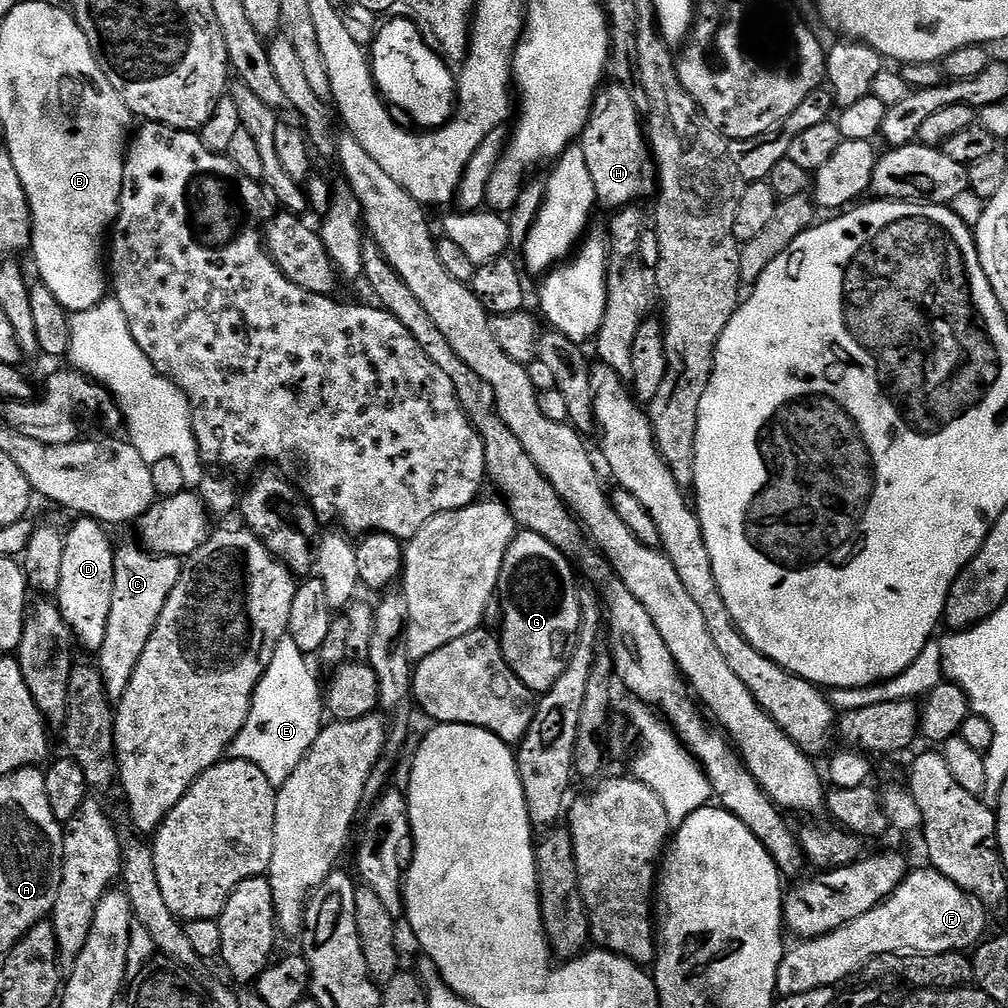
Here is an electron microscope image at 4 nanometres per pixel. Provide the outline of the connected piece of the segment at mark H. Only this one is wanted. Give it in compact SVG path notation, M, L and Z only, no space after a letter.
M605 83L592 102L592 115L578 141L586 154L590 178L594 178L596 199L608 210L635 205L643 196L651 197L658 181L642 120L636 117L636 104L624 88Z

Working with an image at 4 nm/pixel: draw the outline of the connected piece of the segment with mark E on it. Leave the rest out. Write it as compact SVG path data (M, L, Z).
M284 635L278 642L277 648L277 655L270 659L268 668L264 669L257 682L256 690L252 695L252 705L249 708L249 717L246 718L241 732L234 738L230 752L235 759L245 760L258 766L258 770L266 774L270 783L279 786L286 782L286 778L290 778L290 774L294 774L298 762L302 762L310 746L314 746L326 720L326 704L322 699L322 684L320 686L316 681L316 676L308 665L309 657L302 650L298 650L298 642Z

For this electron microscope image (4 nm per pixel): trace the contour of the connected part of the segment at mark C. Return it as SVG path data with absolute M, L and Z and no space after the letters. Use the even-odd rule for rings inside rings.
M137 545L119 547L114 556L114 588L112 588L112 603L110 613L106 624L106 634L100 649L96 651L96 667L103 680L104 691L111 701L117 702L123 696L128 682L134 672L134 668L144 651L144 646L148 642L157 619L164 608L165 600L176 586L176 582L181 576L183 561L177 556L153 556L151 553L145 553Z

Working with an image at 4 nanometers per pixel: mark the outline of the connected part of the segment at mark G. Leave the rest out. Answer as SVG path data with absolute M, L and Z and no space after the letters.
M517 531L506 550L498 585L502 617L498 635L506 662L533 694L548 692L562 678L572 655L580 632L580 595L575 575L573 561L533 532Z

